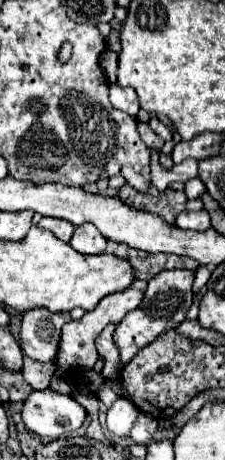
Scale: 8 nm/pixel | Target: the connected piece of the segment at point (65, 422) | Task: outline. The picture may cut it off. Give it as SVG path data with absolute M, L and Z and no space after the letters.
M52 387L32 391L22 407L22 421L26 429L40 437L48 437L50 441L76 431L84 417L86 411L74 401L74 397L58 393Z

